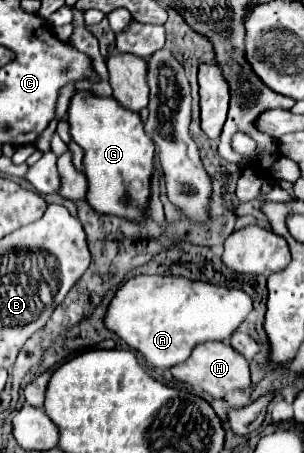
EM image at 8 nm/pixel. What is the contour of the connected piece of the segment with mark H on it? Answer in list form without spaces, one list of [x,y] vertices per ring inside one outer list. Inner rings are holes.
[[[228,342],[198,344],[198,348],[194,348],[192,356],[184,364],[174,366],[170,372],[176,380],[186,382],[190,386],[198,386],[200,390],[208,392],[214,398],[224,398],[224,394],[230,390],[246,390],[252,384],[246,358],[242,354],[238,354]]]

